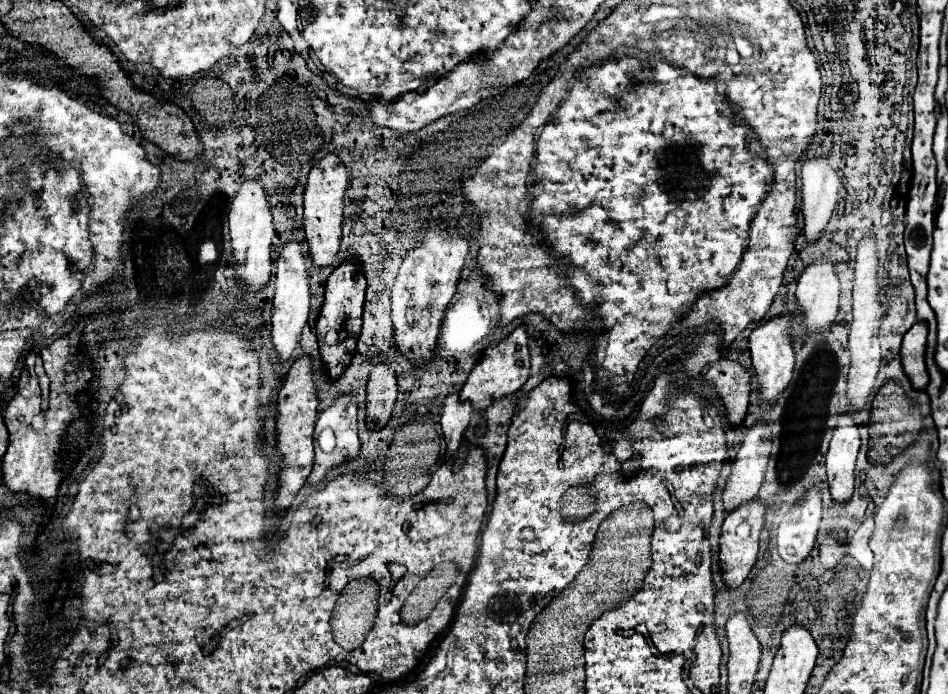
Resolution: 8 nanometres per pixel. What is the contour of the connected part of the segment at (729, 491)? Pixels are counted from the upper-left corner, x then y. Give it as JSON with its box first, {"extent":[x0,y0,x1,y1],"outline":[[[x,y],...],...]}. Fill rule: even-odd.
{"extent":[723,421,771,511],"outline":[[[757,421],[749,427],[745,441],[733,461],[731,475],[727,479],[727,487],[723,491],[723,507],[733,511],[741,503],[753,499],[763,483],[765,467],[771,455],[771,425],[765,421]]]}

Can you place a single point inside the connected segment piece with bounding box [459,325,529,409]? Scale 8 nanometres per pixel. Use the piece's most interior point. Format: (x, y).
(502, 369)

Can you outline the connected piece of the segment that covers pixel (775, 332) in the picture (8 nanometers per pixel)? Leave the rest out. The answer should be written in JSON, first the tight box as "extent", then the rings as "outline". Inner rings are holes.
{"extent":[749,313,795,401],"outline":[[[785,313],[769,319],[759,329],[753,329],[753,333],[749,335],[749,351],[751,351],[753,367],[759,379],[761,399],[765,401],[775,401],[791,381],[793,365],[795,365],[795,351],[793,351],[793,337],[791,337],[793,321],[795,321],[795,315]]]}

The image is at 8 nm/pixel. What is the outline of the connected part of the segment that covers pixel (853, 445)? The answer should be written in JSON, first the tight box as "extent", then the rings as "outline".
{"extent":[827,413,859,503],"outline":[[[839,413],[837,427],[827,451],[827,475],[831,497],[839,503],[849,501],[853,495],[853,469],[859,451],[859,429],[853,423],[853,413]]]}

